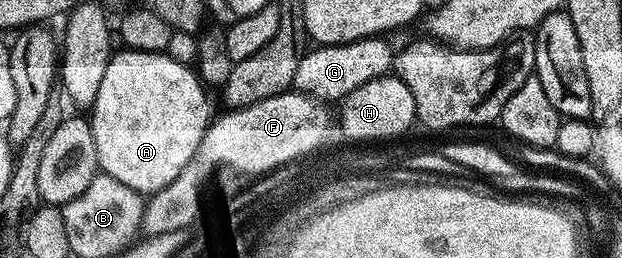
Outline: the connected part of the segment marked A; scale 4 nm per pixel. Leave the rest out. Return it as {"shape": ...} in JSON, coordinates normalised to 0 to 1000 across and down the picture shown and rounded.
{"shape":[[[206,190],[195,202],[182,202],[180,229],[170,260],[170,291],[164,291],[164,337],[158,337],[158,368],[151,384],[151,399],[145,411],[145,465],[148,473],[148,504],[151,508],[154,620],[159,651],[166,667],[175,671],[183,694],[190,694],[190,709],[203,709],[203,725],[209,725],[227,756],[243,756],[260,725],[272,717],[289,674],[293,647],[299,647],[299,632],[305,632],[305,601],[312,601],[312,585],[318,585],[318,554],[325,554],[325,523],[334,504],[338,481],[338,450],[334,453],[334,376],[328,364],[331,345],[320,295],[304,256],[273,229],[262,202],[225,205],[219,190]]]}

